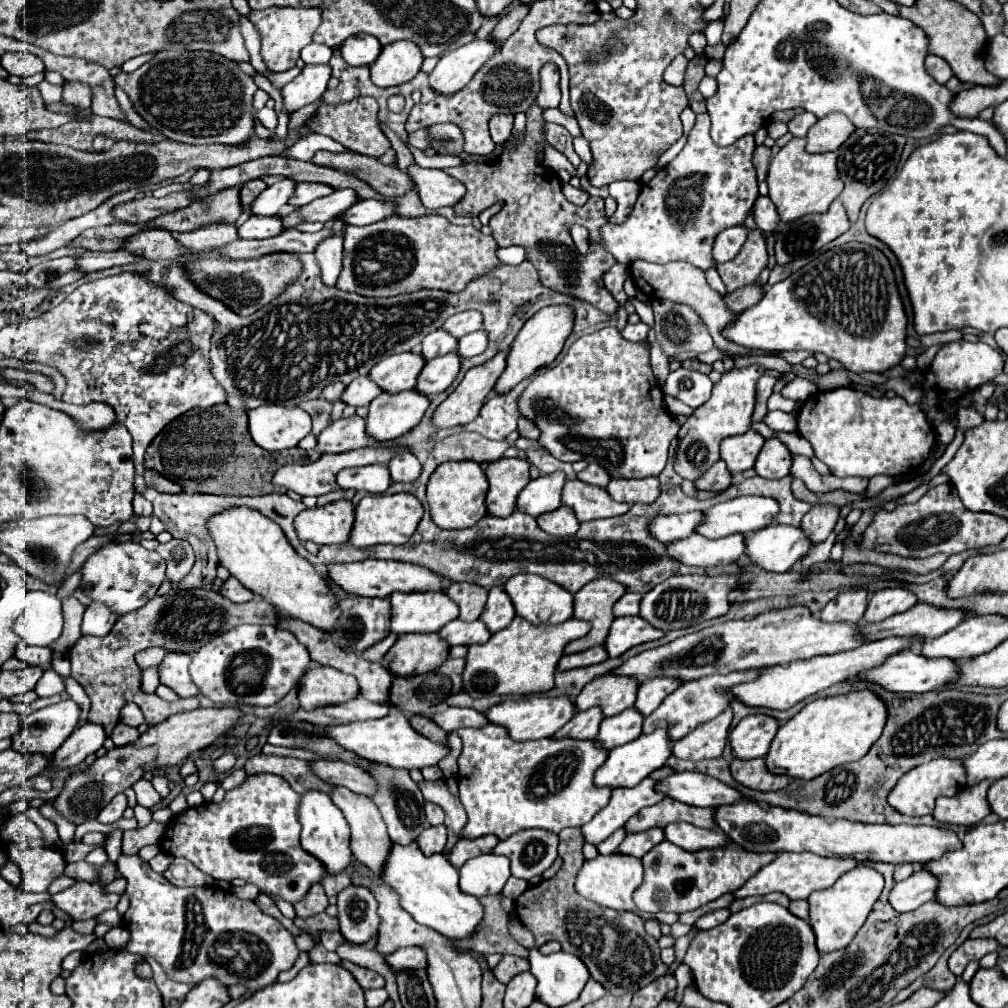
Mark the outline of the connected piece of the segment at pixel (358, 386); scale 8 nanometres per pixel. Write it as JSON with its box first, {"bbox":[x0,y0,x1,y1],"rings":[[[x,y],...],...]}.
{"bbox":[341,375,383,407],"rings":[[[365,375],[365,377],[357,377],[355,381],[351,381],[351,385],[345,389],[345,393],[341,395],[341,399],[347,405],[359,407],[359,405],[369,405],[377,395],[381,395],[383,391],[373,385],[373,381]]]}

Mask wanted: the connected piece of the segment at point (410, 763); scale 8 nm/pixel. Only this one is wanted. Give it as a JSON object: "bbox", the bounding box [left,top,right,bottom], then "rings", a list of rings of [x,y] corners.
{"bbox":[325,709,449,769],"rings":[[[391,709],[391,713],[383,719],[371,719],[371,721],[357,721],[357,723],[347,723],[347,725],[337,725],[337,727],[325,727],[325,735],[333,737],[339,745],[345,749],[369,759],[369,761],[379,761],[387,763],[391,767],[403,767],[403,769],[423,769],[431,765],[439,765],[443,757],[449,755],[449,743],[435,743],[415,729],[411,729],[409,719],[405,713],[399,713],[397,709]]]}

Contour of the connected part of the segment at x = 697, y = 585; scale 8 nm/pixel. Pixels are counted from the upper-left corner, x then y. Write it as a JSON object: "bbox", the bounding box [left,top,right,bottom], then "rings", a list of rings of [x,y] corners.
{"bbox":[639,575,739,631],"rings":[[[673,575],[643,595],[639,615],[661,631],[685,629],[685,627],[697,625],[699,621],[707,621],[707,619],[725,615],[729,611],[727,595],[731,589],[737,587],[737,583],[739,579],[731,575],[719,575],[719,577]]]}

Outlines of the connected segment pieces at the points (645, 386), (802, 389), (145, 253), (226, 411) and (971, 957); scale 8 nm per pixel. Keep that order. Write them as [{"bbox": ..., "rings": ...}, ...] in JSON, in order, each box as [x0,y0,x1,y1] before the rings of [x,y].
[{"bbox":[519,327,679,479],"rings":[[[605,327],[597,333],[591,333],[591,335],[583,335],[581,339],[577,339],[571,349],[567,351],[567,355],[553,367],[545,369],[543,373],[539,373],[531,383],[529,387],[523,391],[521,399],[519,399],[519,411],[523,417],[531,419],[537,423],[537,427],[541,429],[541,437],[539,437],[539,443],[543,447],[549,449],[549,453],[559,459],[559,461],[587,461],[587,463],[597,463],[597,465],[603,465],[603,469],[607,469],[607,473],[611,475],[611,479],[645,479],[645,477],[657,477],[663,467],[665,467],[665,461],[667,461],[667,451],[669,451],[669,445],[671,445],[671,439],[677,437],[679,433],[679,423],[673,419],[673,415],[665,409],[663,405],[663,391],[661,391],[661,385],[659,381],[655,379],[653,371],[651,371],[651,363],[649,363],[649,347],[645,343],[629,343],[627,339],[623,339],[623,335],[619,333],[617,327]]]},{"bbox":[781,377,817,401],"rings":[[[795,377],[793,381],[789,381],[789,383],[781,389],[781,395],[783,395],[785,399],[793,399],[793,401],[807,399],[807,397],[811,397],[811,395],[815,395],[815,393],[817,393],[815,383],[809,383],[809,381],[799,379],[799,377]]]},{"bbox":[123,229,189,261],"rings":[[[143,229],[143,233],[135,233],[127,245],[123,245],[125,251],[131,251],[139,257],[147,259],[167,259],[173,261],[181,255],[189,255],[189,251],[181,249],[181,245],[171,237],[165,229]]]},{"bbox":[145,405,321,495],"rings":[[[213,405],[207,409],[191,409],[173,419],[147,447],[145,467],[159,471],[171,481],[177,481],[185,493],[215,493],[215,495],[265,495],[271,493],[275,471],[291,463],[315,461],[321,453],[311,449],[311,455],[299,447],[285,451],[265,451],[251,439],[247,431],[247,413],[229,405]]]},{"bbox":[949,939,999,977],"rings":[[[967,939],[949,957],[949,969],[957,977],[961,977],[961,973],[965,971],[969,961],[979,961],[981,957],[985,957],[987,953],[993,953],[997,949],[999,949],[999,943],[995,939]]]}]

